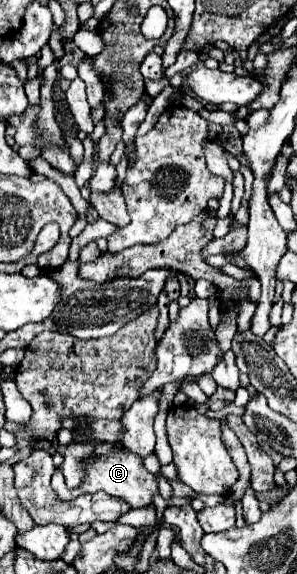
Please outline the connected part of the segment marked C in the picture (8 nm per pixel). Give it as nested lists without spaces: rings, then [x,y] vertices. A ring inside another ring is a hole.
[[[83,440],[83,442],[95,444],[93,454],[79,460],[79,464],[83,468],[83,474],[85,474],[83,484],[79,488],[68,489],[59,469],[56,469],[51,478],[51,486],[61,496],[61,500],[69,501],[83,494],[83,492],[103,490],[103,492],[107,492],[111,496],[123,498],[133,508],[143,508],[143,506],[151,504],[151,496],[157,492],[157,482],[155,482],[155,476],[145,470],[141,456],[133,454],[131,450],[127,450],[125,446],[115,444],[115,442],[101,442],[101,440]]]

